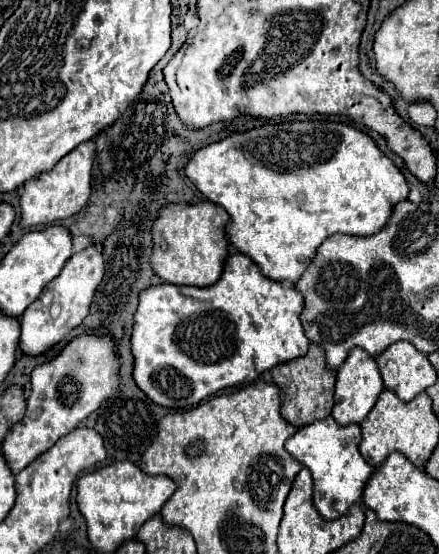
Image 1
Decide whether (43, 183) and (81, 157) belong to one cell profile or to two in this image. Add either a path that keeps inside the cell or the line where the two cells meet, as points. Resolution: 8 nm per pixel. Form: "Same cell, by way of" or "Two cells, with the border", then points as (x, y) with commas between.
Same cell, by way of (70, 180)

